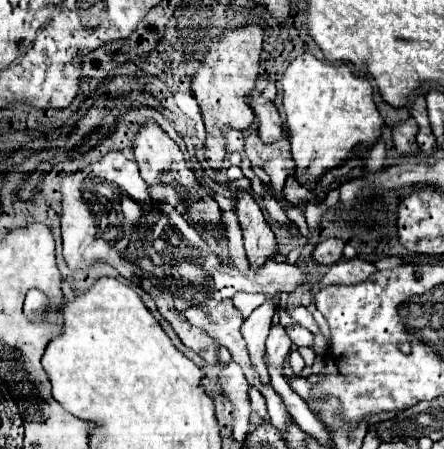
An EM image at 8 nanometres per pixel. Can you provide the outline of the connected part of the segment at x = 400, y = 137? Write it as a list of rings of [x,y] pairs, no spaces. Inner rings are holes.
[[[410,117],[408,121],[400,123],[394,127],[392,131],[392,137],[394,137],[394,147],[400,155],[414,155],[418,151],[418,145],[416,145],[416,121]]]

